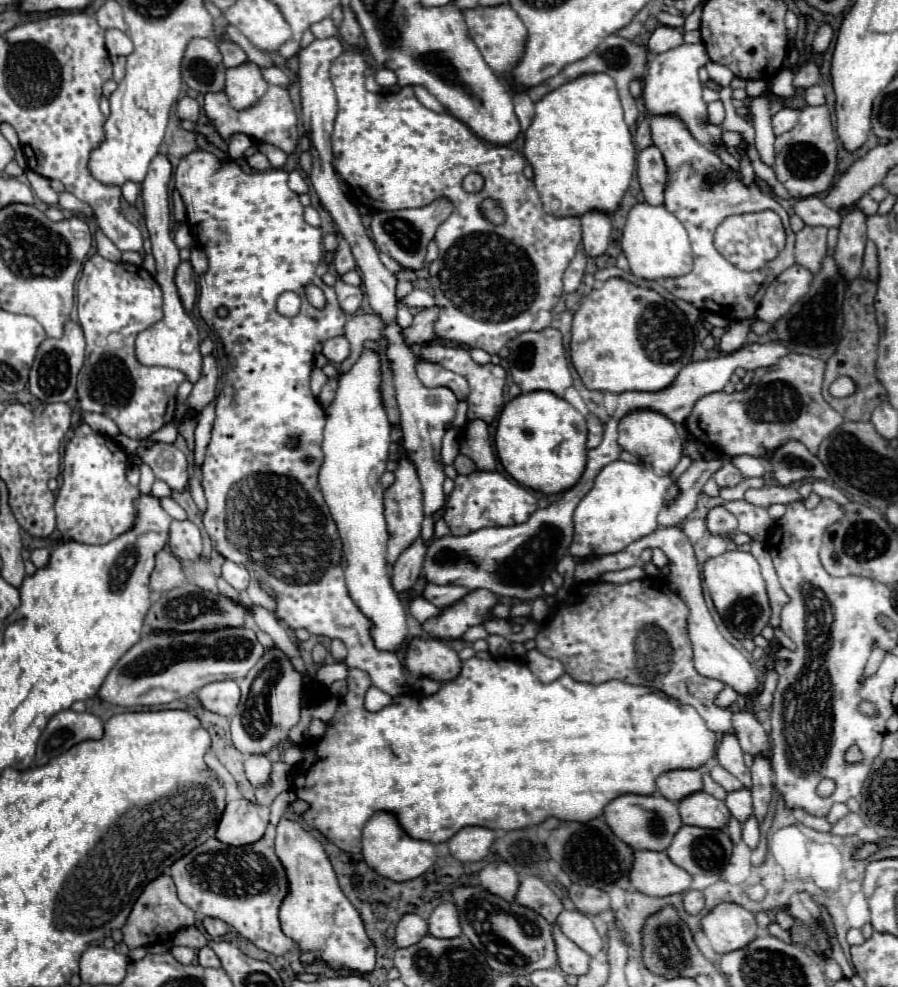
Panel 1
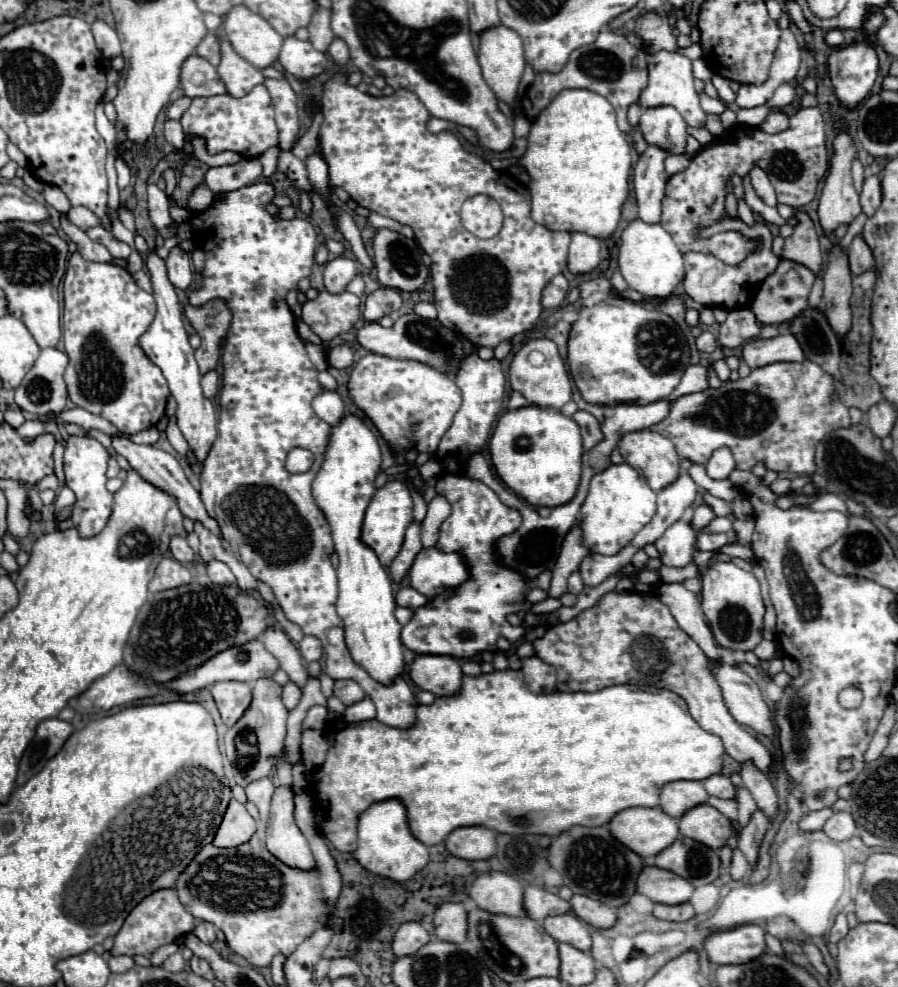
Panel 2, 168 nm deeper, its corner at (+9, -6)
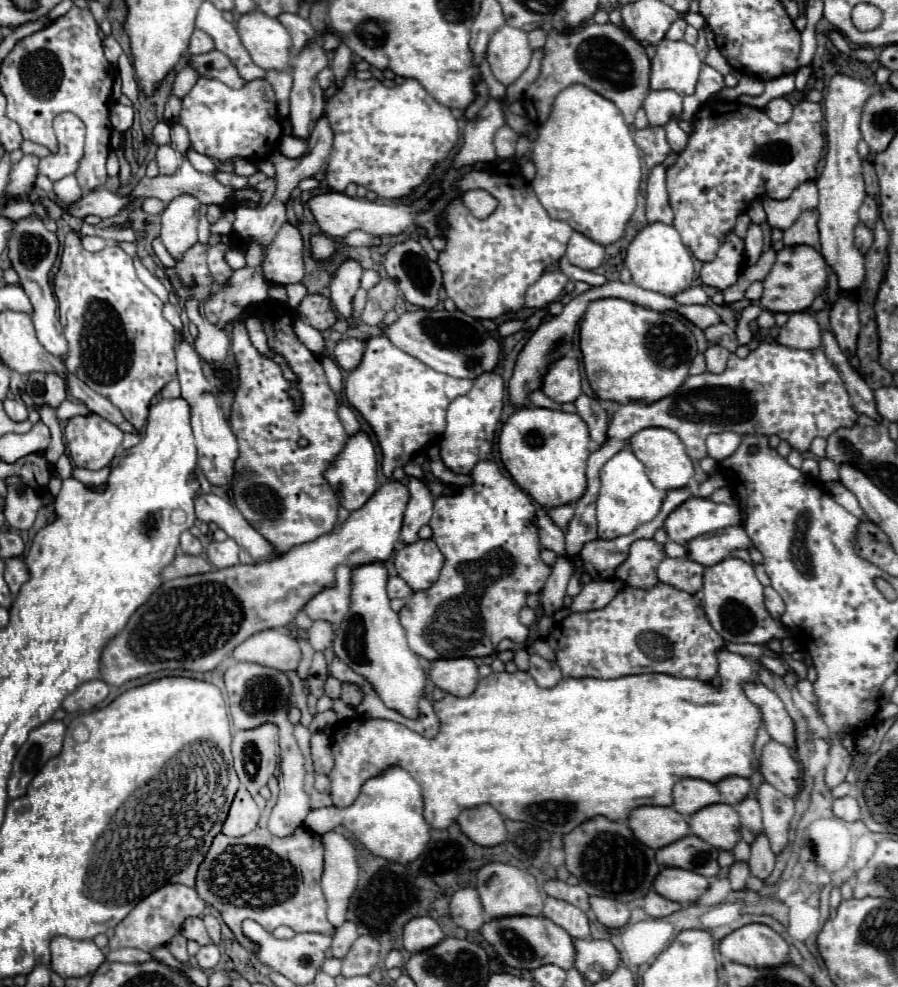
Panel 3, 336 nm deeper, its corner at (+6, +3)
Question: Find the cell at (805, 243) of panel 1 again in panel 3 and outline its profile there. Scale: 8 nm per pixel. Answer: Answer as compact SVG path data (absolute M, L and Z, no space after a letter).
M804 210L800 218L788 230L784 230L784 238L782 238L784 244L786 246L806 244L806 246L820 250L816 222L818 222L818 210Z

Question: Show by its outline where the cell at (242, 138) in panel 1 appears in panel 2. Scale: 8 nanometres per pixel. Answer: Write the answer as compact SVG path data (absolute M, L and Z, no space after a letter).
M203 183L203 185L199 185L199 187L193 191L193 195L191 195L191 199L189 199L189 209L191 209L193 213L201 213L201 211L205 211L211 203L213 203L213 191L209 191L209 187L205 187L205 183Z

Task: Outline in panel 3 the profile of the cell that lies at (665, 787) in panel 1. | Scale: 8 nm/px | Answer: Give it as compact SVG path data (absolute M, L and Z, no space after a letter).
M682 778L674 786L674 804L672 808L680 814L694 814L696 810L720 802L722 796L716 790L716 784L700 778Z

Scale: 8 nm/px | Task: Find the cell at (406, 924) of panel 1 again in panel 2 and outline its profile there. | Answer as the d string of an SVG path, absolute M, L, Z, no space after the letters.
M403 923L393 937L393 951L397 957L417 953L425 943L431 941L431 935L421 927L421 923Z

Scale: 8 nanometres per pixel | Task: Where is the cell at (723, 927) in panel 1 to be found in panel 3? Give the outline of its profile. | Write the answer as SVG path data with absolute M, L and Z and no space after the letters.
M746 924L718 944L718 952L738 964L752 968L780 966L788 960L788 942L766 924Z

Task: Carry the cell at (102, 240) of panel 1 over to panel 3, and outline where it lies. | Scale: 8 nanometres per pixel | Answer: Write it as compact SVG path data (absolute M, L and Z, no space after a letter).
M82 236L82 246L88 250L88 252L98 252L102 248L106 248L106 242L98 236Z

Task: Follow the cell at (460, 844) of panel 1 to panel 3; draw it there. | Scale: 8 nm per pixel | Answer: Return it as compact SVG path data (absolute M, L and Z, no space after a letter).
M488 804L464 810L458 816L458 826L480 846L496 846L506 840L504 818Z

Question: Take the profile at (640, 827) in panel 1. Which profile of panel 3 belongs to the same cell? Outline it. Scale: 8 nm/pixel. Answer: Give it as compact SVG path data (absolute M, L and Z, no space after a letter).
M638 806L628 814L628 826L640 842L658 850L688 834L688 820L672 806Z

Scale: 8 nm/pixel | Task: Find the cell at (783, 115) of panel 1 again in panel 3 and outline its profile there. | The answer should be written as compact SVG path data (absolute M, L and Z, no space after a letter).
M776 98L772 102L768 102L768 106L764 108L764 112L768 114L770 120L778 122L778 124L784 124L792 118L792 104L784 98Z

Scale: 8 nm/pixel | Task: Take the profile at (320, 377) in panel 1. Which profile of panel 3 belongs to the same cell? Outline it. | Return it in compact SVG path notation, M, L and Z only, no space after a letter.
M408 310L402 312L394 324L384 326L382 332L400 350L454 378L476 378L482 372L490 372L496 368L500 356L500 344L488 336L482 322L460 310Z

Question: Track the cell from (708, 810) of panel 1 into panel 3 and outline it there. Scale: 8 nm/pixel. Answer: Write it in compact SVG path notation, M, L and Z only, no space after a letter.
M728 804L704 806L704 810L690 816L688 824L692 834L704 838L718 850L732 850L740 840L740 820L734 806Z

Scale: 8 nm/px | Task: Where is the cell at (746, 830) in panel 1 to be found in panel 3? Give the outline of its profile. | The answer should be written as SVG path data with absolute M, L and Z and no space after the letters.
M734 862L730 866L730 872L728 872L728 878L732 882L732 888L734 890L740 890L746 886L746 878L748 878L750 870L748 870L748 864L746 862Z

